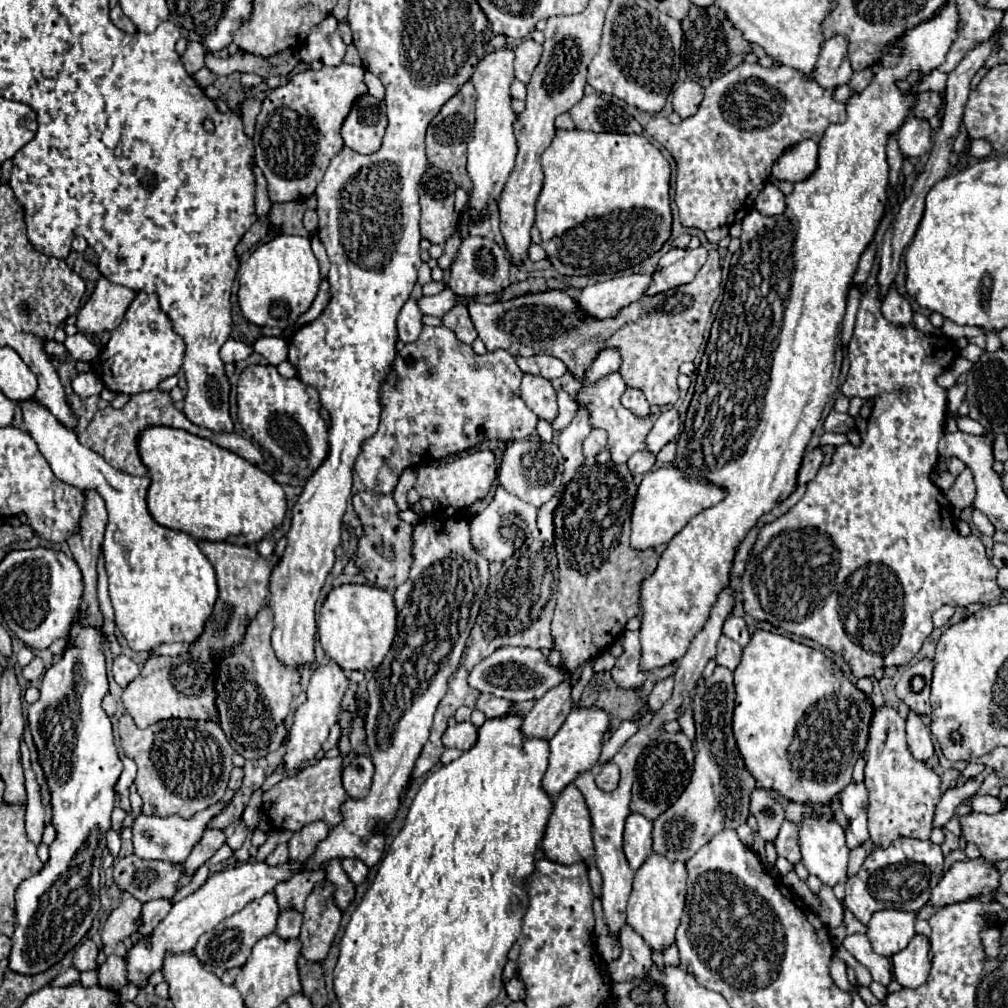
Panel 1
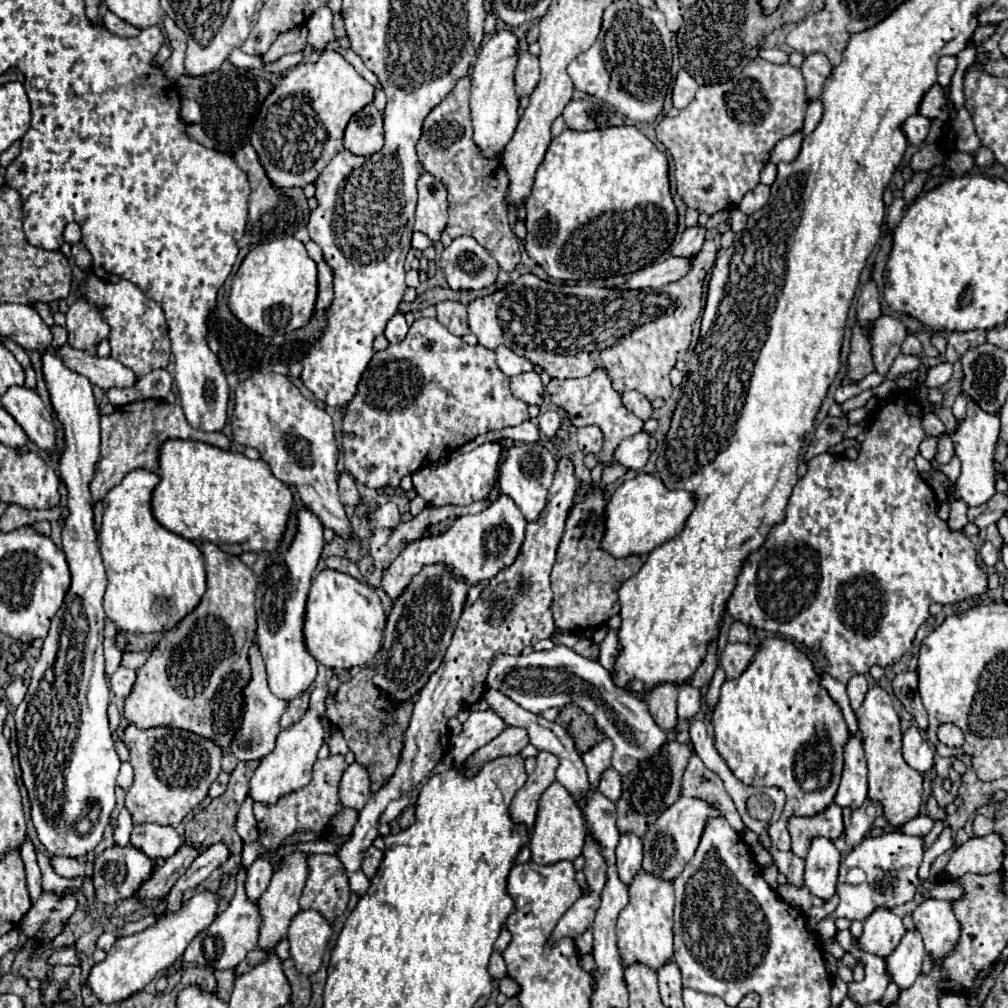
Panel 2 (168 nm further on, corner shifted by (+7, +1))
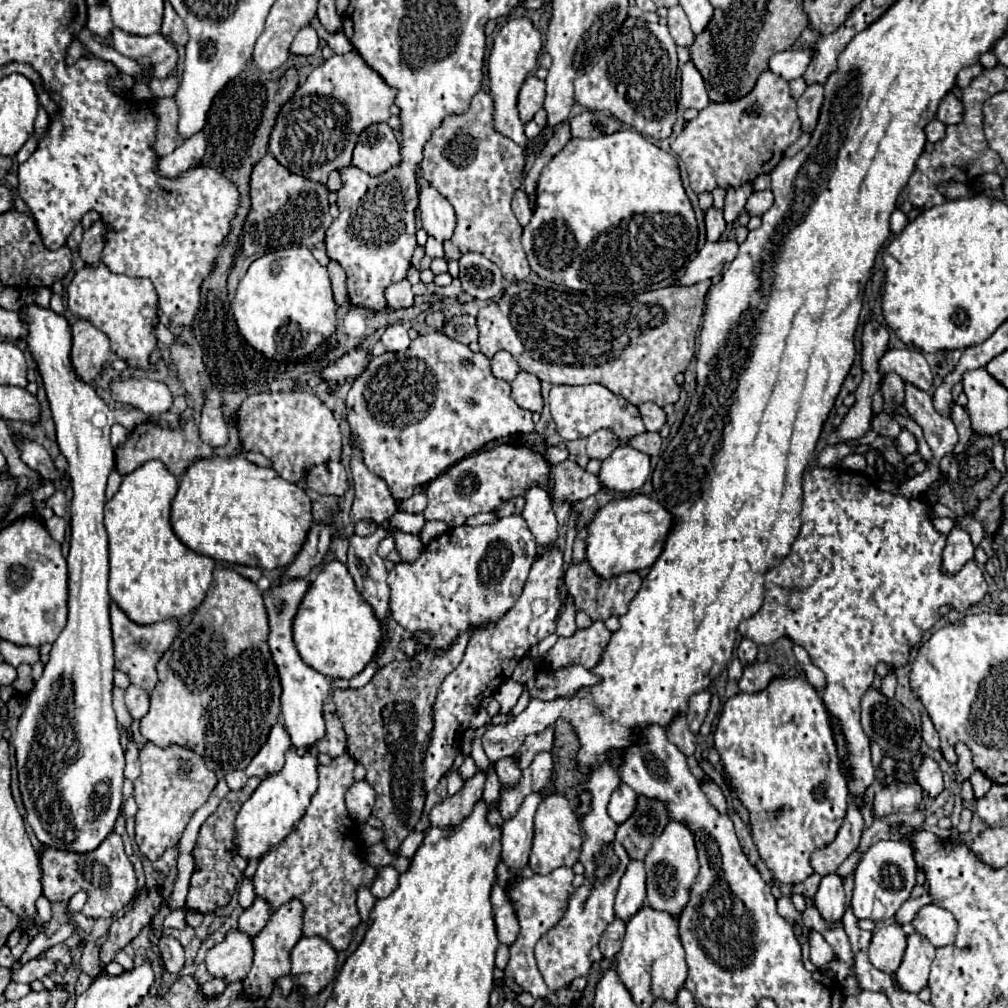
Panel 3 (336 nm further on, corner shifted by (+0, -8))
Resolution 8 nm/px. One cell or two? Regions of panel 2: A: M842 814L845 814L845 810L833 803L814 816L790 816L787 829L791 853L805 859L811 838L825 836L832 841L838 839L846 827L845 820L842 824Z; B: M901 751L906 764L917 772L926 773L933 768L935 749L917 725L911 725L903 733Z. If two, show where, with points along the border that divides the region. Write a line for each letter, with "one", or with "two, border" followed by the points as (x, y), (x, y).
A: one
B: one

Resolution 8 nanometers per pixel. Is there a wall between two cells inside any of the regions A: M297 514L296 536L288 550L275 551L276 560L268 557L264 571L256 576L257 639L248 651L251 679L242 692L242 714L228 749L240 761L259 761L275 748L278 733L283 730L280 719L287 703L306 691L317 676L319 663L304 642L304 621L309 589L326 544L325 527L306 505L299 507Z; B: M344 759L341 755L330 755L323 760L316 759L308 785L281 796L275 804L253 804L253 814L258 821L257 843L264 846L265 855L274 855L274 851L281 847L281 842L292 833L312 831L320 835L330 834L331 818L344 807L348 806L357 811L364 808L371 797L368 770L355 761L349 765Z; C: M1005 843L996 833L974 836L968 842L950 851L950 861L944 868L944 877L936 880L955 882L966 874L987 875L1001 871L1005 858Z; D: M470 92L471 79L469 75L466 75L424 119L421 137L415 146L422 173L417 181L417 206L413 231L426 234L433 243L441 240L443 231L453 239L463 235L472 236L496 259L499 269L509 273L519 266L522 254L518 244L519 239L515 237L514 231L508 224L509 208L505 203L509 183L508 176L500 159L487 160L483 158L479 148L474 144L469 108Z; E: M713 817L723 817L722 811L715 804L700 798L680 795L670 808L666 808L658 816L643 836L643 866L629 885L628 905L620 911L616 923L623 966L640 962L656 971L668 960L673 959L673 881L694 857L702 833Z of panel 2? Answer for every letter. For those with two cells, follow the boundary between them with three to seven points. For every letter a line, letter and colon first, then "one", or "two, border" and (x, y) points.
A: two, border (256, 640), (263, 659), (268, 687), (286, 703)
B: two, border (349, 765), (342, 772), (338, 784), (339, 800), (345, 806)
C: one
D: two, border (422, 171), (431, 173), (445, 188), (448, 215), (445, 230)
E: two, border (642, 869), (649, 871), (658, 878), (670, 879), (672, 881)

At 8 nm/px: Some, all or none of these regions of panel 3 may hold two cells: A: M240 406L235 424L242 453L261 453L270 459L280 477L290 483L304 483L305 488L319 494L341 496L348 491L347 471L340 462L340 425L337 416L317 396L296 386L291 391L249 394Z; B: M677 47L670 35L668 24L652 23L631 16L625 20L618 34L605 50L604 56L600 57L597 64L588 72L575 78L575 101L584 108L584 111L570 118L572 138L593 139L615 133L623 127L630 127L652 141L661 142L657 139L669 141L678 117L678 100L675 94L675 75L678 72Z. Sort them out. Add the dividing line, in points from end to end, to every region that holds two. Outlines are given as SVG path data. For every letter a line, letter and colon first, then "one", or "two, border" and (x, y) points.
A: two, border (339, 461), (332, 459), (310, 466), (305, 471), (304, 483)
B: two, border (584, 110), (604, 111), (614, 116), (623, 126)

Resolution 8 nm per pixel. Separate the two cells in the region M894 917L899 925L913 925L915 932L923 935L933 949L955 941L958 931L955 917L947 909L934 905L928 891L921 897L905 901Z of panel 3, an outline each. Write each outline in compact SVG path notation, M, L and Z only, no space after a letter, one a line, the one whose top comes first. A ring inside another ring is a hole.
M928 891L921 897L910 898L905 901L905 903L901 905L901 908L898 909L898 912L895 913L895 921L897 921L899 925L911 924L911 921L915 918L915 914L918 913L919 909L929 904L933 904L933 898L929 895Z
M934 904L919 909L910 925L932 944L933 949L953 943L958 931L958 923L952 913Z

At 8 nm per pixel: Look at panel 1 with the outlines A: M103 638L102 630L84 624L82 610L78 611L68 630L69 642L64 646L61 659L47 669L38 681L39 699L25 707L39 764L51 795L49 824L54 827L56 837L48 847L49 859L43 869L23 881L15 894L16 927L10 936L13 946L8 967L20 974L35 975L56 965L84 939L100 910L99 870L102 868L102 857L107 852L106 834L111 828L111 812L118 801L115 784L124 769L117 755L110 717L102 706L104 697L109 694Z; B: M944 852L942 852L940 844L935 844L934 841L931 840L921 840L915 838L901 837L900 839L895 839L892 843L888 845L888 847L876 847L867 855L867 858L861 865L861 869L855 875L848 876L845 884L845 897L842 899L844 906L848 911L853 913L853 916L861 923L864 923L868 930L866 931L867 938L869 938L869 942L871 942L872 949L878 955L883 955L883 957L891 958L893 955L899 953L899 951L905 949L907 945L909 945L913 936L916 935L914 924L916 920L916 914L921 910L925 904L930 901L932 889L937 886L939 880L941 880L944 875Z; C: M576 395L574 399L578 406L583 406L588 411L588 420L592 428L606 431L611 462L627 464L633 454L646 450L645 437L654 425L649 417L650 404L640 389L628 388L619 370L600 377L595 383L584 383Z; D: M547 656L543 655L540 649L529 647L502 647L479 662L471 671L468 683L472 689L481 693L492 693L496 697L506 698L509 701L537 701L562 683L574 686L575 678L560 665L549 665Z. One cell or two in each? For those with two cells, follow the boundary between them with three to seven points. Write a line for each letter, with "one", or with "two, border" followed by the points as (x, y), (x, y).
A: one
B: two, border (915, 914), (895, 908), (883, 908), (877, 910), (870, 917), (866, 926)
C: two, border (627, 387), (622, 393), (620, 401), (638, 416), (648, 416)
D: one

